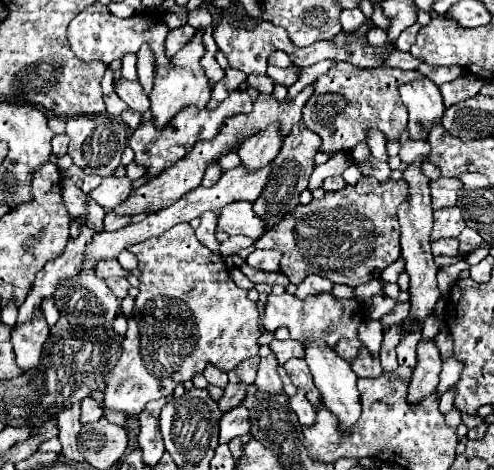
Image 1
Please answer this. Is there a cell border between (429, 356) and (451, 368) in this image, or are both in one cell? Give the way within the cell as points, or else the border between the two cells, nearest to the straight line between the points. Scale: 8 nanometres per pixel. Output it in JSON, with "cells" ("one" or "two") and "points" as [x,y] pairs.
{"cells":"two","points":[[436,393],[436,387],[439,385],[440,382],[442,363]]}

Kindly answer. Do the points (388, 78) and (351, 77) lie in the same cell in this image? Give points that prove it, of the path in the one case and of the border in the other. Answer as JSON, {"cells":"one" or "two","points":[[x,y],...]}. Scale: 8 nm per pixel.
{"cells":"one","points":[[370,78]]}

